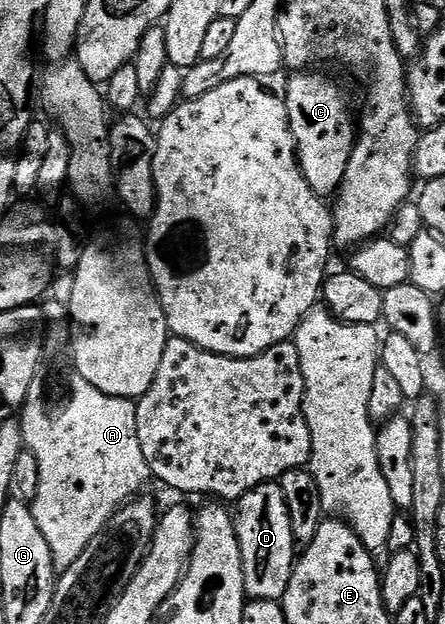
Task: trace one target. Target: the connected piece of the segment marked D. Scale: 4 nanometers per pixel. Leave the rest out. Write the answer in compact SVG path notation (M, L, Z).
M277 482L261 483L247 495L237 500L236 526L242 550L244 585L250 599L281 601L288 589L288 581L294 572L296 548L292 521L288 517L288 505Z

